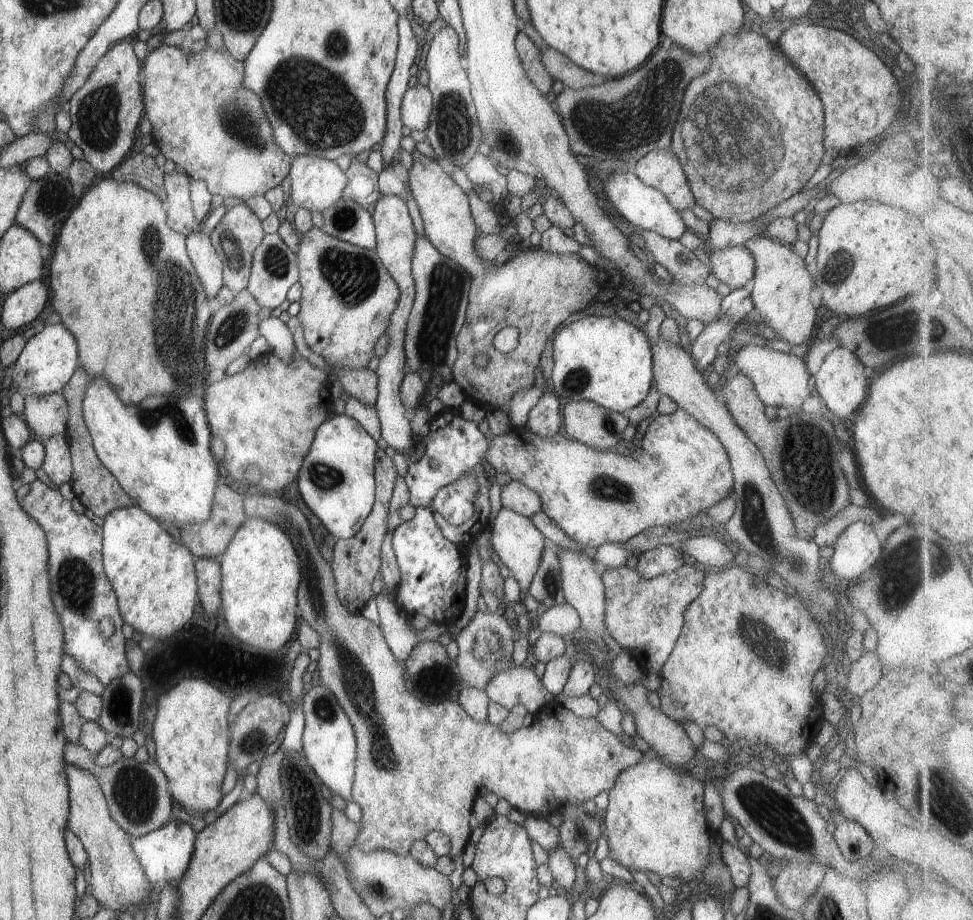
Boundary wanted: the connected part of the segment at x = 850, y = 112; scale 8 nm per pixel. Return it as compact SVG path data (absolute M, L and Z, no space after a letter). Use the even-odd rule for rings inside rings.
M806 20L793 21L791 26L783 31L783 34L776 40L779 48L791 64L811 82L819 100L822 104L822 114L824 115L824 134L822 145L824 148L833 148L840 153L846 154L855 152L863 144L868 144L871 140L885 130L887 126L896 124L897 112L907 106L906 102L901 102L899 86L889 68L865 46L861 46L855 38L838 29L830 29L814 25Z

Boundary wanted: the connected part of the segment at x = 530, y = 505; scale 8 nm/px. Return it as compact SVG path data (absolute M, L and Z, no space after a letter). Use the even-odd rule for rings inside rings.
M511 480L501 486L500 503L503 507L527 518L541 511L538 494L519 481Z

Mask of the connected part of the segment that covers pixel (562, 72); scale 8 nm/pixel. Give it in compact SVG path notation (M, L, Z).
M548 47L540 51L540 61L552 79L562 82L562 86L572 89L582 89L601 84L609 78L589 72L573 64L564 54Z

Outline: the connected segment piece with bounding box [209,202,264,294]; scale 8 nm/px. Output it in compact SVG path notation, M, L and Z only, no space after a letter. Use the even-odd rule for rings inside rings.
M243 203L229 207L209 235L211 244L222 264L222 284L234 294L246 288L252 265L252 252L263 238L261 221Z

